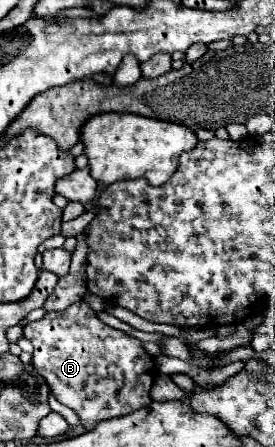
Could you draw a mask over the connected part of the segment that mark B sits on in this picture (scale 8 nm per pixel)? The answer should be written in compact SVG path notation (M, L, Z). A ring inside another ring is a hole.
M83 300L77 304L71 304L63 312L49 312L45 318L29 322L23 334L35 346L35 352L33 352L35 370L47 380L57 400L69 406L71 410L75 410L75 414L79 416L79 422L87 430L93 430L103 420L131 414L153 402L149 392L157 374L155 358L143 348L143 344L137 338L103 324Z

